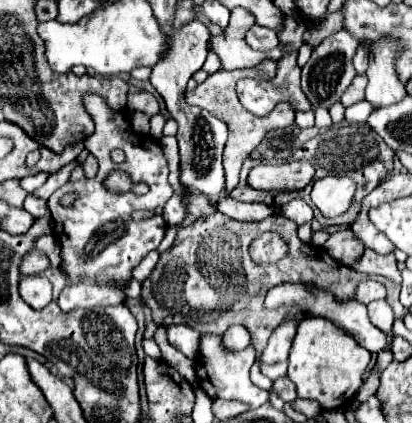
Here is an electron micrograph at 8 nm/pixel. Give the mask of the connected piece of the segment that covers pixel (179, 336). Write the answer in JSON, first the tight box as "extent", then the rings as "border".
{"extent":[165,326,201,360],"border":[[[165,326],[167,338],[171,340],[171,346],[175,346],[185,356],[191,356],[191,360],[199,360],[199,342],[201,334],[195,332],[189,326]]]}

